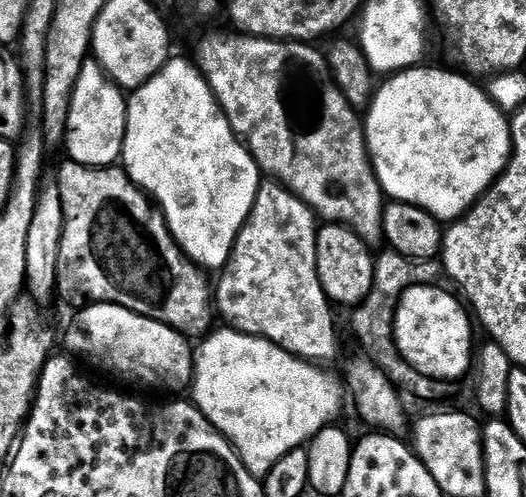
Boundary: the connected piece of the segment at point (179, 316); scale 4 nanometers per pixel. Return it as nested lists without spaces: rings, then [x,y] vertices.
[[[70,160],[64,163],[57,170],[65,208],[57,294],[67,302],[78,304],[111,302],[114,306],[129,308],[135,314],[172,326],[184,336],[206,335],[213,326],[213,290],[210,285],[207,287],[208,275],[177,245],[163,211],[122,168],[82,166]]]

